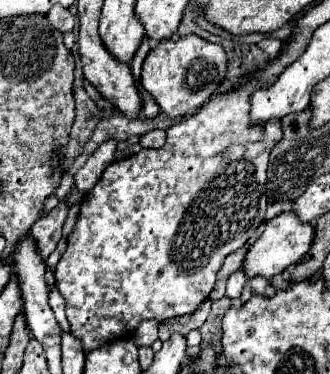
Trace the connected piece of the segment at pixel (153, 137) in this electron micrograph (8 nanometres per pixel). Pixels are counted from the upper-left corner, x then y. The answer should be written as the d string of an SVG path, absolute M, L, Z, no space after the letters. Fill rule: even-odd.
M152 130L148 134L144 134L144 138L140 140L142 148L162 148L166 144L166 132L162 130Z

